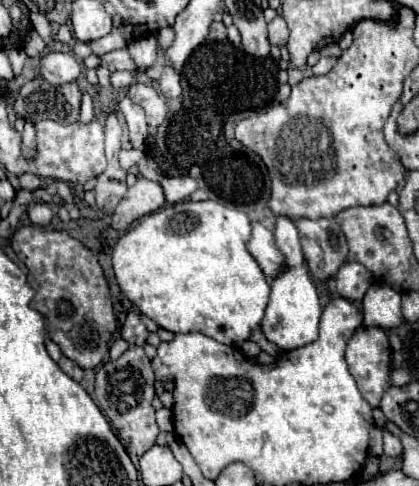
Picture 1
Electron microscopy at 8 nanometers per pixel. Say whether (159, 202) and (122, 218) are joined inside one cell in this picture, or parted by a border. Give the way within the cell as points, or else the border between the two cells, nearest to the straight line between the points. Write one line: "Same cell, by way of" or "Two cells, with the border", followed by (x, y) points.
Same cell, by way of (140, 205)

